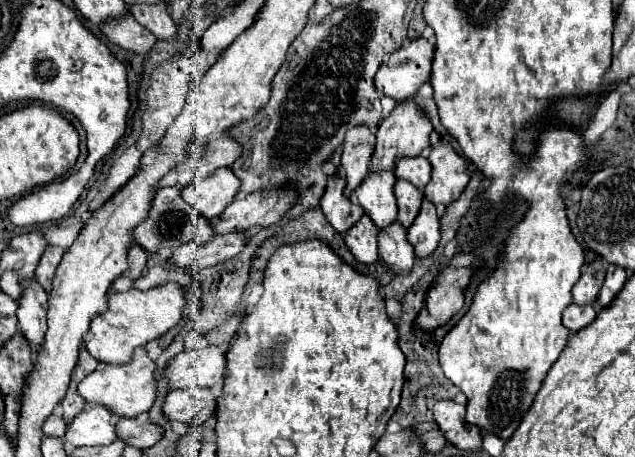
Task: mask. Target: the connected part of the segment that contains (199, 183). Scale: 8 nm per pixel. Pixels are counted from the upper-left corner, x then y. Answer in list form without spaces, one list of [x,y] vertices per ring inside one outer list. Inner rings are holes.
[[[225,167],[207,179],[195,179],[183,189],[183,199],[191,203],[203,217],[219,217],[241,189],[241,179],[233,169]]]

